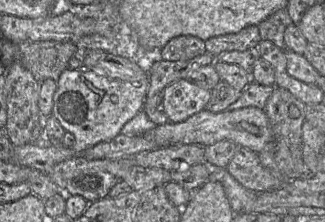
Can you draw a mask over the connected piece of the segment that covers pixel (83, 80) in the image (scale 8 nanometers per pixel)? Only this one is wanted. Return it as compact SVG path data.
M66 69L53 96L52 114L65 131L75 137L72 147L77 154L121 134L122 127L143 109L149 78L138 82L111 79L88 69Z

